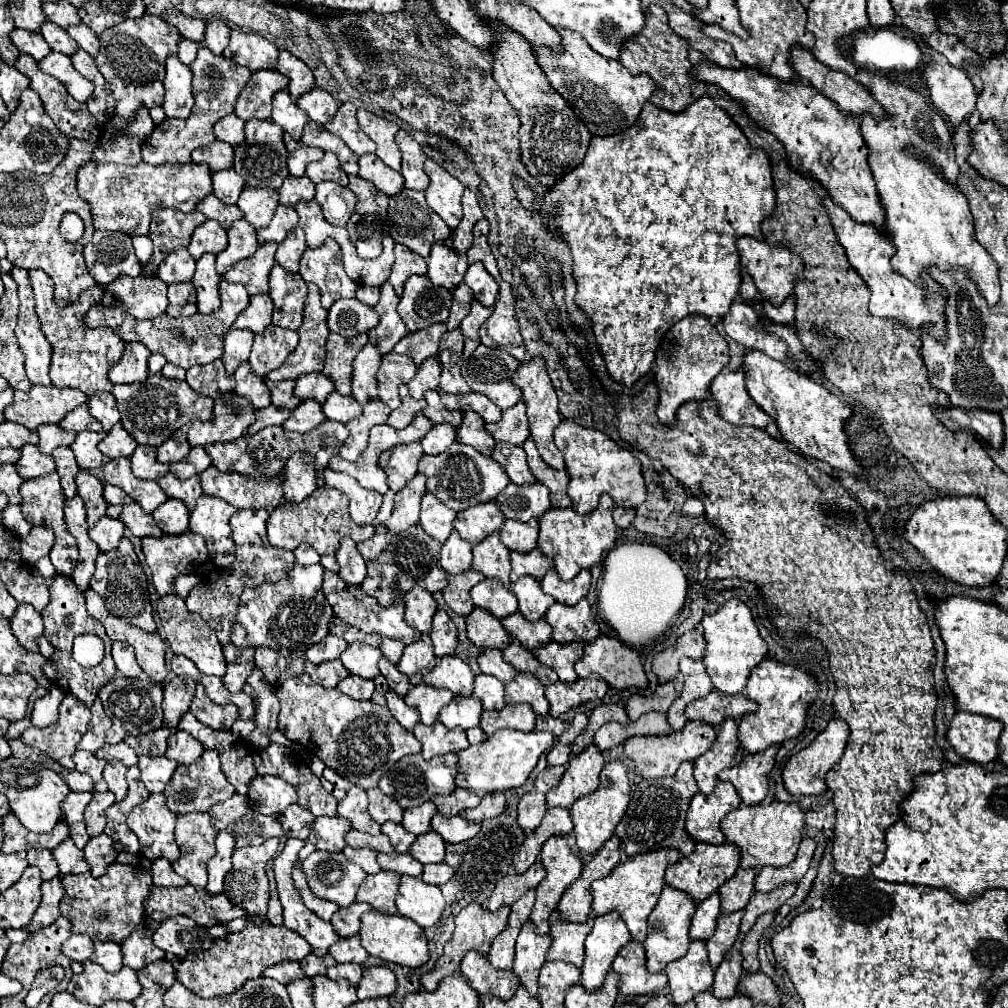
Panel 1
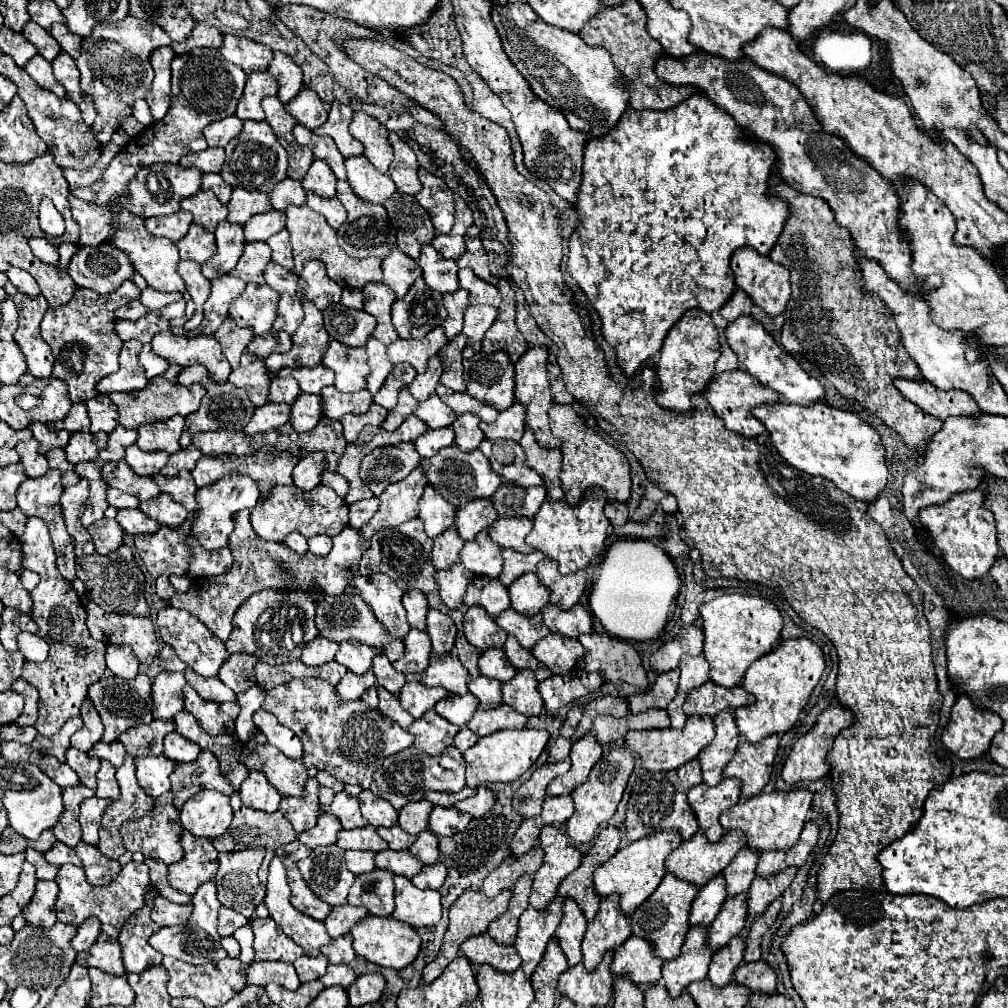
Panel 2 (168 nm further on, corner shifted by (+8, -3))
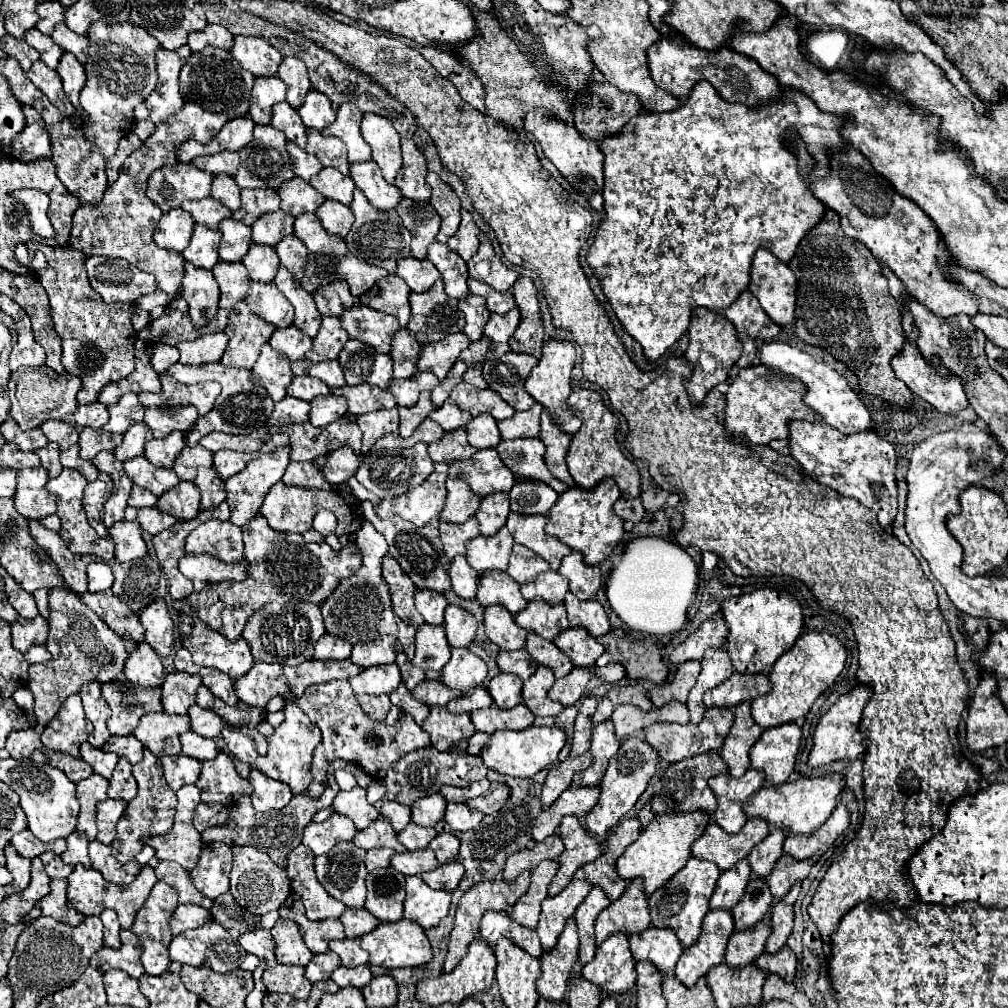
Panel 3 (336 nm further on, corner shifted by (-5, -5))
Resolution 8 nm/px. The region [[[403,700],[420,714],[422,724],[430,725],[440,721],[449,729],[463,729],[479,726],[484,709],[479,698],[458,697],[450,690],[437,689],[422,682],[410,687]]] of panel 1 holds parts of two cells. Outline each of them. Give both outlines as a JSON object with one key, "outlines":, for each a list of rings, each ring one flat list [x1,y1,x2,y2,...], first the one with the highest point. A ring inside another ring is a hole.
{"outlines":[[[422,682,410,687,403,700,420,714,422,724,430,725,438,721,440,710,447,706,454,695,447,689,437,689]],[[454,695,451,702,440,710,438,721,449,729,463,729,479,726,484,709,479,698,473,696,458,697]]]}

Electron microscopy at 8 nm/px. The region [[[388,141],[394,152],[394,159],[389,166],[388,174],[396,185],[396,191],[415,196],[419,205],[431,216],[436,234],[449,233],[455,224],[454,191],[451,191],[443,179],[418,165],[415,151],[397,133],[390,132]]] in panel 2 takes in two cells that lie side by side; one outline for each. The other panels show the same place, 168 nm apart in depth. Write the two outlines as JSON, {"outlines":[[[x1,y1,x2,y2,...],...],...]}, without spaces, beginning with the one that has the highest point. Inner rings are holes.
{"outlines":[[[389,133,388,141,393,148,394,159,388,174,396,185,396,191,417,196,422,184,418,178,418,160,415,151,397,133]],[[419,166,418,178,422,188,415,199,429,213,436,234,447,234,455,224,454,191,443,179]]]}

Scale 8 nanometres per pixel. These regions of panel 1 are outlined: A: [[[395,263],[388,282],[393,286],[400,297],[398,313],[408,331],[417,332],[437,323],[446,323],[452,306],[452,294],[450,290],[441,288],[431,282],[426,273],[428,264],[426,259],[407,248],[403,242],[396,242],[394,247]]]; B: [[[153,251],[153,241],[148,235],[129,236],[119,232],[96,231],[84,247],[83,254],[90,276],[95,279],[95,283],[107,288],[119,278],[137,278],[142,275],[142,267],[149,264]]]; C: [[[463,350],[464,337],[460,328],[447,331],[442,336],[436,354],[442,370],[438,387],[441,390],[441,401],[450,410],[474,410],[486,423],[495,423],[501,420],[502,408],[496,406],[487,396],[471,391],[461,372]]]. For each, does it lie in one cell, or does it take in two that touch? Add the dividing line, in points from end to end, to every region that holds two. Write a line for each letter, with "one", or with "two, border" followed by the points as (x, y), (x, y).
A: two, border (425, 275), (413, 274), (410, 276), (404, 282), (403, 291), (400, 296)
B: two, border (132, 236), (133, 251), (142, 266)
C: two, border (470, 391), (464, 393), (441, 392)

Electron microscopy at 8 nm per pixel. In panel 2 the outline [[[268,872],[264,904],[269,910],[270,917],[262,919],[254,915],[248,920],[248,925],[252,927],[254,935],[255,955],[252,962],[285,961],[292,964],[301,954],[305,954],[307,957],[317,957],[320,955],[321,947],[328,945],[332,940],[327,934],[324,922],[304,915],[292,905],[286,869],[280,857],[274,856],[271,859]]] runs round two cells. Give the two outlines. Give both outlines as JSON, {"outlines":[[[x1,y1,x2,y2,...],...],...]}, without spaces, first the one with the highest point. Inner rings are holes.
{"outlines":[[[274,856,269,864,268,880,266,885,266,895,264,904,269,910,269,916,275,924,285,933,286,937,295,941,297,946,307,957,317,957,323,945,328,945,332,940,327,934,324,922,317,921,309,915,304,915,297,910,291,903,291,889,287,882,286,869,281,862,280,857]],[[256,915,251,916,248,925,252,927,254,935,255,955,252,962,285,961,292,964,303,954,295,941,286,937,270,917,262,919]]]}

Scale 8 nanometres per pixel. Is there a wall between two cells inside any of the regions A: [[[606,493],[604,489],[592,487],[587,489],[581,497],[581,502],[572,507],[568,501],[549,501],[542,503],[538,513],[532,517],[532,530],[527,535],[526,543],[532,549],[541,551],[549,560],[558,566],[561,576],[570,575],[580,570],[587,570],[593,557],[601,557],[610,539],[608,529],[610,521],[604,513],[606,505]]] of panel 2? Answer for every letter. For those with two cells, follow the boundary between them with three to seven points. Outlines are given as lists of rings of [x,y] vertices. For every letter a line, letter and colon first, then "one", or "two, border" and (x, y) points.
A: one

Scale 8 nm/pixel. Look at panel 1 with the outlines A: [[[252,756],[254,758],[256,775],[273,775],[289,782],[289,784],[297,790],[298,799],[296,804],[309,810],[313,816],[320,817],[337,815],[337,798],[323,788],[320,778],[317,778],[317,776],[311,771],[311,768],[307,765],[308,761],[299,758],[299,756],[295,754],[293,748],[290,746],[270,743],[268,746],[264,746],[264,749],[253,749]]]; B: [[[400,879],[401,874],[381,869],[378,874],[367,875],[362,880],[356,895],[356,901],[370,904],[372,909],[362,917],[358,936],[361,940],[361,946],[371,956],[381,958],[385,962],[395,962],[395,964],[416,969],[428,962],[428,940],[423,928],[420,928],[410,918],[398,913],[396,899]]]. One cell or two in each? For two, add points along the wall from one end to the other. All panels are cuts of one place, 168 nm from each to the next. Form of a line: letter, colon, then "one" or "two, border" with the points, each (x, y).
A: one
B: two, border (372, 909), (385, 914), (397, 913)

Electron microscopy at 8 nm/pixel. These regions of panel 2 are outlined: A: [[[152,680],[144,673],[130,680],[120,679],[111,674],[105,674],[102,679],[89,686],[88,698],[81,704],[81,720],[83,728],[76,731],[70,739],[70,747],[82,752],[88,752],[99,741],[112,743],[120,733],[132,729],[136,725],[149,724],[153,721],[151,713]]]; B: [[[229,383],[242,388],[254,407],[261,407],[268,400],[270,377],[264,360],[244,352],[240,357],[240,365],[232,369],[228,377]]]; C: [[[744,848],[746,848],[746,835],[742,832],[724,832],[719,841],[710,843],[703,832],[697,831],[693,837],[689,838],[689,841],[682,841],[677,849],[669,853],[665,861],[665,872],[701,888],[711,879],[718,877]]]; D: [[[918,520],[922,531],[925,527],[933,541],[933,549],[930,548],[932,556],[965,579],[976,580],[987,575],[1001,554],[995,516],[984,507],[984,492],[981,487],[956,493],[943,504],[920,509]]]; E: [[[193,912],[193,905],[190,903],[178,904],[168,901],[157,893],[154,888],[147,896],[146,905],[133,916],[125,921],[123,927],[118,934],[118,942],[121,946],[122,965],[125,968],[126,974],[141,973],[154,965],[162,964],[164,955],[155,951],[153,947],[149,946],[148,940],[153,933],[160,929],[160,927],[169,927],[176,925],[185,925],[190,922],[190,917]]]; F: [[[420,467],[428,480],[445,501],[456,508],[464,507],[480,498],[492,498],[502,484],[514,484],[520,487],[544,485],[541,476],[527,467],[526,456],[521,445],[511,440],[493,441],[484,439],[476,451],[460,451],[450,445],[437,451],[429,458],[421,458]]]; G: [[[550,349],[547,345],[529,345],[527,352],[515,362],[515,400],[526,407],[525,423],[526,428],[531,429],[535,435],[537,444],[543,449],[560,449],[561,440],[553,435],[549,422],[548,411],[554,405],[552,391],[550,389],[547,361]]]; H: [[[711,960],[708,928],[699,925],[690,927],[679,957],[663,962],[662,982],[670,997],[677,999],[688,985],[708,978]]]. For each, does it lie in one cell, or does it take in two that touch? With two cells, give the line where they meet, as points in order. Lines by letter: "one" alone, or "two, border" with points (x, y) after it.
A: two, border (88, 697), (103, 725), (102, 739)
B: one
C: one
D: one
E: two, border (157, 893), (153, 898), (149, 916), (159, 928)
F: two, border (478, 450), (489, 461), (492, 470), (502, 483)
G: one
H: one

